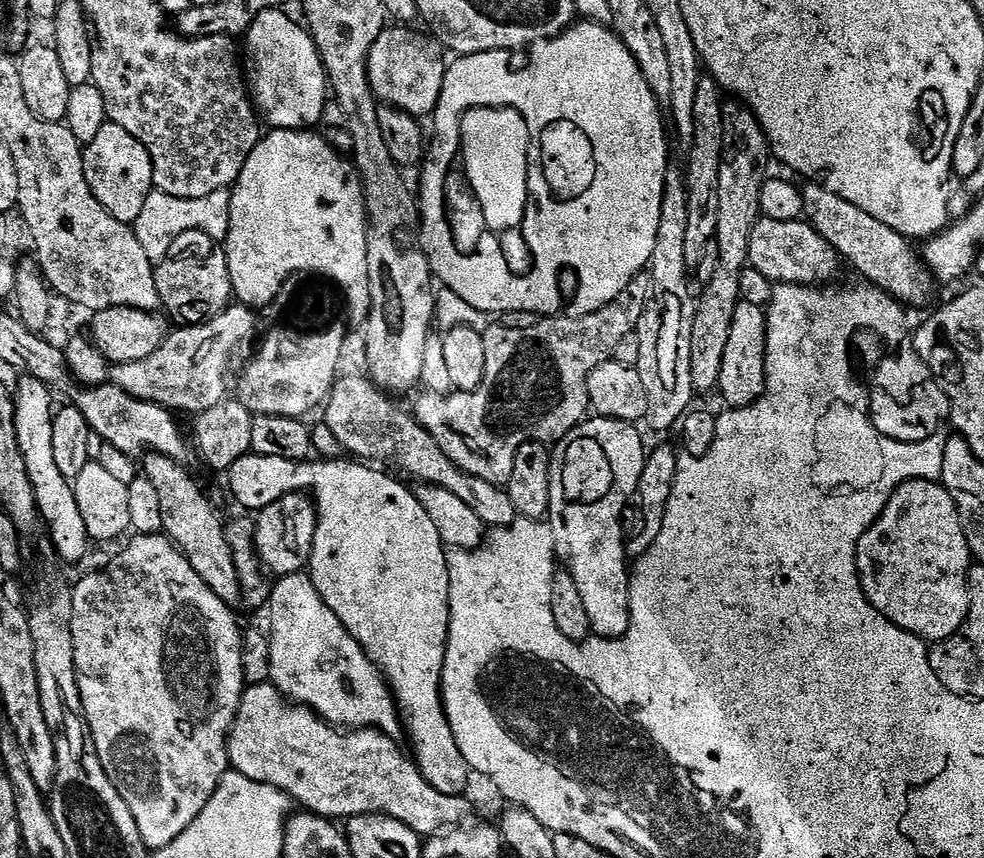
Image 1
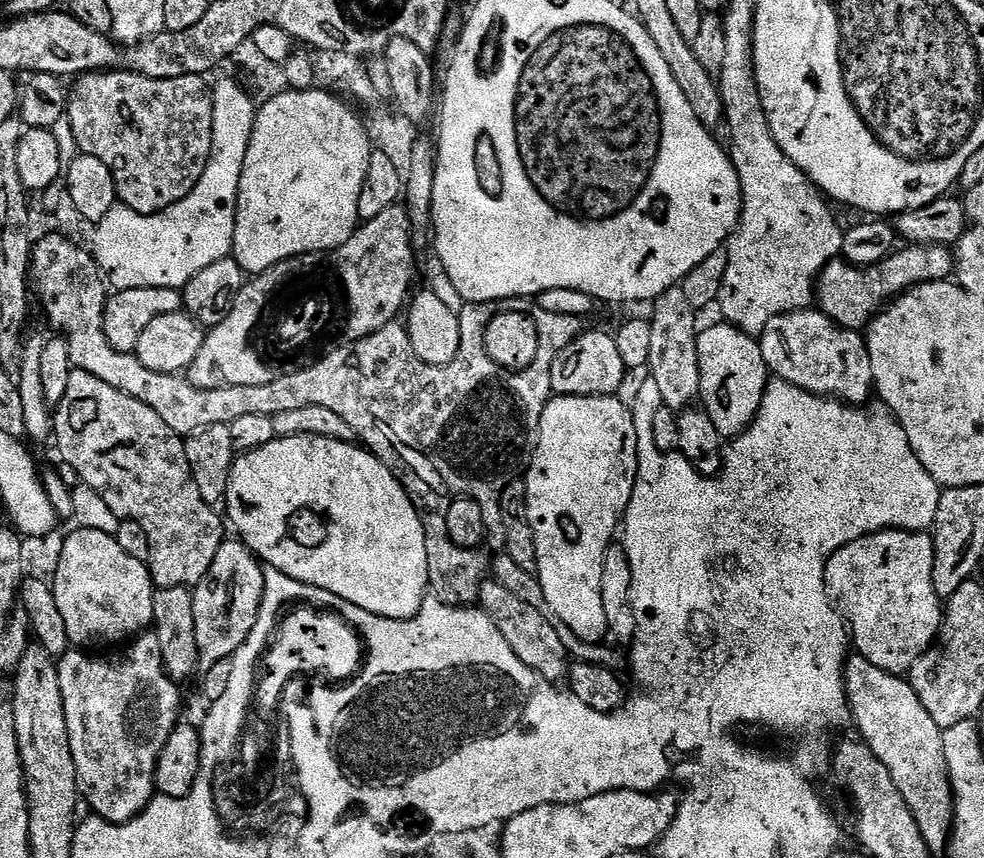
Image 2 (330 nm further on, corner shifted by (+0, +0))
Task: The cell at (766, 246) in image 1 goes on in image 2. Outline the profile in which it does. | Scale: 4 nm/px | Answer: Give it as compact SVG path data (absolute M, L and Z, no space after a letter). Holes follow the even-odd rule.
M909 243L904 248L897 247L895 251L876 264L868 267L856 267L843 258L829 260L818 273L818 279L814 285L814 296L818 301L819 311L829 316L835 324L844 328L860 330L871 321L872 317L889 303L893 298L915 287L917 284L926 284L931 280L946 280L954 272L954 256L945 245L942 244L915 244Z

